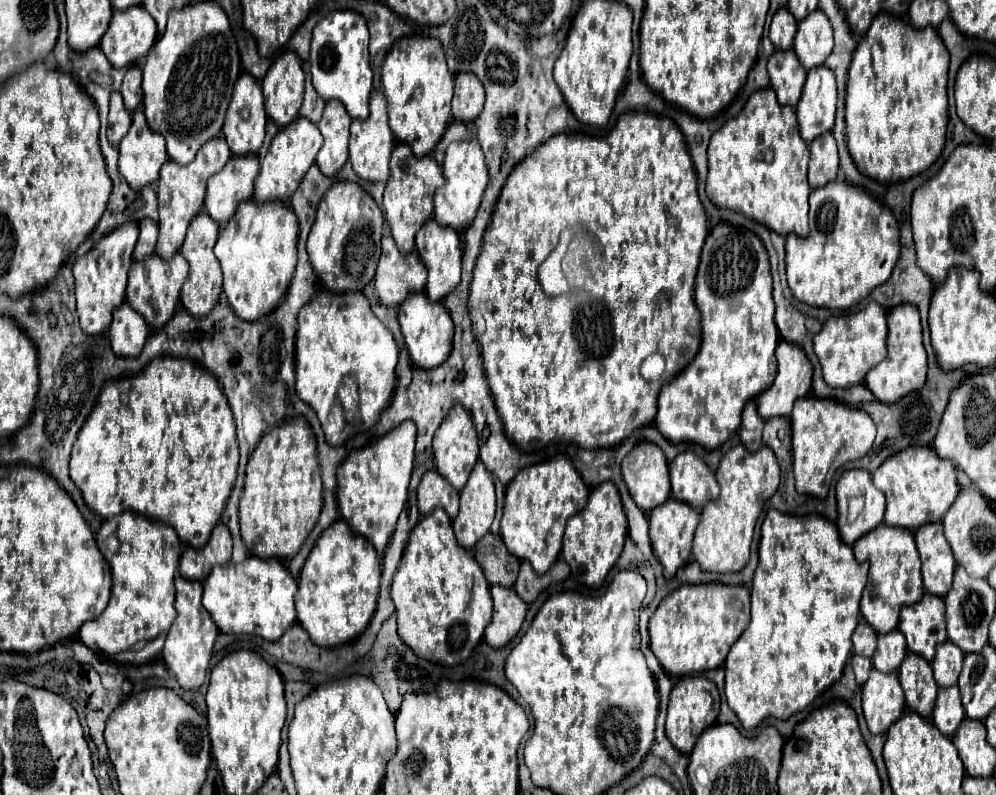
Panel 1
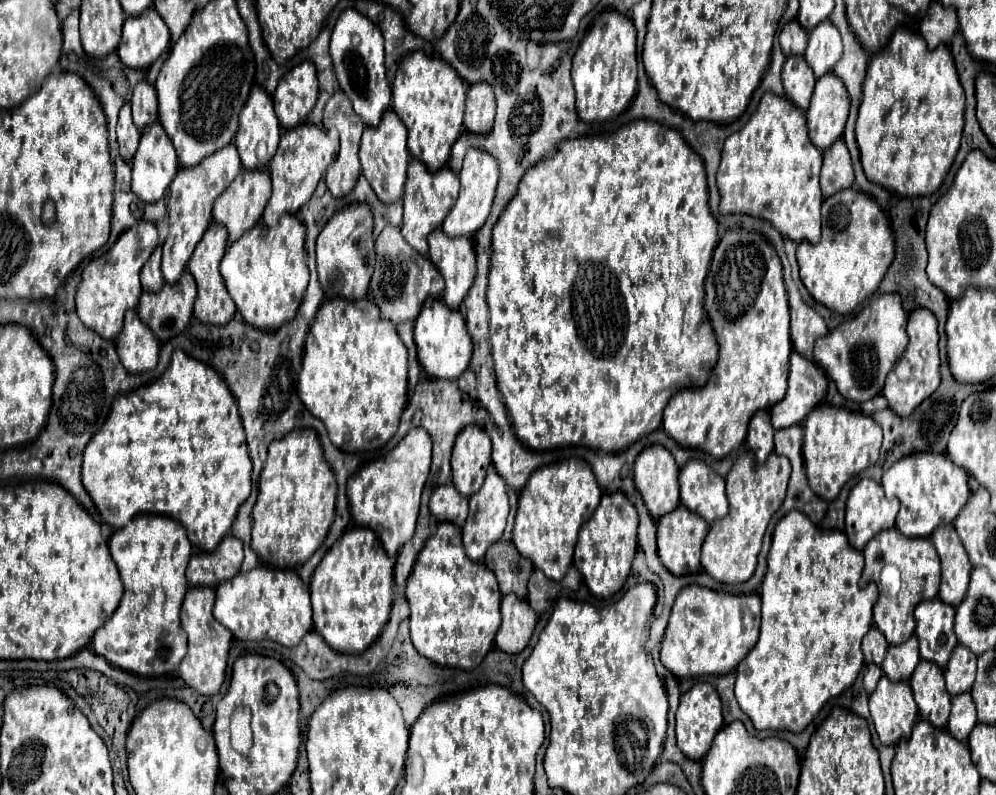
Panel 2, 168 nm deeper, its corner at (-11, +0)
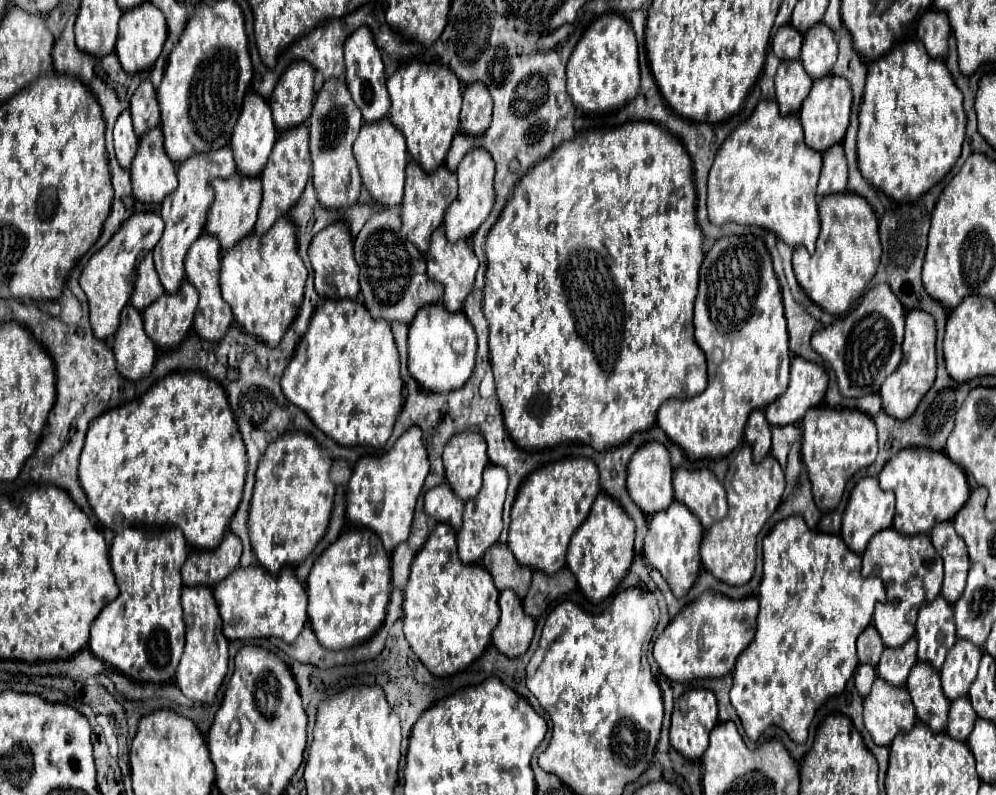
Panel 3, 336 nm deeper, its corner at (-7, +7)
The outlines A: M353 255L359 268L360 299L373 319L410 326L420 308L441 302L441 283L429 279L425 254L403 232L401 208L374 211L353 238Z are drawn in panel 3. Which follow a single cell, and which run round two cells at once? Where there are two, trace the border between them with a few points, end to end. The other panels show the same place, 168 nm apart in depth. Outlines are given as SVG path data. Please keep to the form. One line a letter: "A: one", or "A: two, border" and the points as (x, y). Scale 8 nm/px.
A: one

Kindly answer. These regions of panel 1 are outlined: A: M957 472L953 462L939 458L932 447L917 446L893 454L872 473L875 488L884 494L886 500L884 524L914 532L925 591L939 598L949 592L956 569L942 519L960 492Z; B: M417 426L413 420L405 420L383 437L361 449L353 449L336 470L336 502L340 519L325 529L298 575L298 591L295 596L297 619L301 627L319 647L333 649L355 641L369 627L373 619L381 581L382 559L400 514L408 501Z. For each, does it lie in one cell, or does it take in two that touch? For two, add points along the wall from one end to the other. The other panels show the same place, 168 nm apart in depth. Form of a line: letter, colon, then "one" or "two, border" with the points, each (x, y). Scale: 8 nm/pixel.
A: two, border (941, 521), (926, 522), (914, 532)
B: two, border (341, 518), (371, 542), (376, 554), (380, 558)

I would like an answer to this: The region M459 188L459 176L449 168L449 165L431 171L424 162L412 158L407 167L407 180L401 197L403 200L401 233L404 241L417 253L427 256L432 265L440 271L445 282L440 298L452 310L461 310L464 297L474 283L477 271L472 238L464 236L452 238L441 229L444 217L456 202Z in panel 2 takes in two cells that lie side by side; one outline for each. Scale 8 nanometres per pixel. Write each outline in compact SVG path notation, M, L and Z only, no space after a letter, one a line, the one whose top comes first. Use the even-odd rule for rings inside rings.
M411 159L407 167L407 180L404 185L403 220L401 222L401 233L404 241L416 250L417 253L428 255L429 247L427 237L441 227L444 217L456 202L459 195L459 176L454 173L449 165L439 167L435 171L428 170L428 167L417 159Z
M438 227L428 235L427 241L429 247L427 258L440 271L440 275L444 278L445 282L445 287L440 298L448 308L461 310L464 297L472 287L477 271L472 238L464 236L452 238L447 236L441 227Z

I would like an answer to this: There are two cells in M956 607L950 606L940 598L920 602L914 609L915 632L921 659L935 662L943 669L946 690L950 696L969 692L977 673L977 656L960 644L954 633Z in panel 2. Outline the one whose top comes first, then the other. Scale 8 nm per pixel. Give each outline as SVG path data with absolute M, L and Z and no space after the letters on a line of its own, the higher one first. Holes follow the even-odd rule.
M939 597L920 602L914 609L916 623L914 635L917 638L921 659L935 662L942 669L948 663L950 655L959 643L954 633L955 614L956 607L940 601Z
M958 643L943 669L946 690L950 696L969 692L977 673L977 656Z

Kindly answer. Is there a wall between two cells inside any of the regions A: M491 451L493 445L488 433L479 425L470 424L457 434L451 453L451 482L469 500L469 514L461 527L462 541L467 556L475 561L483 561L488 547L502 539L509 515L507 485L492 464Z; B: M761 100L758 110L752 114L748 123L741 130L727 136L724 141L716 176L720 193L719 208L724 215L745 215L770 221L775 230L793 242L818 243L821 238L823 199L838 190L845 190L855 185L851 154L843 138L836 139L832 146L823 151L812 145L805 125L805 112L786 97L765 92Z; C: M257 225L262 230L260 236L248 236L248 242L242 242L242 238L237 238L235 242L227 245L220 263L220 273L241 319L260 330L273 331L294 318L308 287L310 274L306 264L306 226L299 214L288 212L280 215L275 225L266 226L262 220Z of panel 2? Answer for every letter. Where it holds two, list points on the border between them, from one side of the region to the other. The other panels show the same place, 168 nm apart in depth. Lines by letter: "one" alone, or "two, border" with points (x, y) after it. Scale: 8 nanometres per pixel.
A: two, border (491, 463), (486, 468), (480, 487), (468, 497)
B: two, border (822, 151), (818, 182), (819, 191), (823, 198)
C: one

